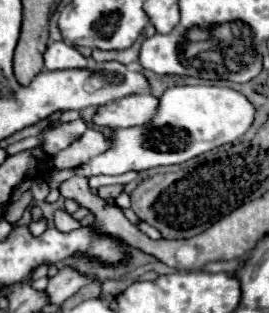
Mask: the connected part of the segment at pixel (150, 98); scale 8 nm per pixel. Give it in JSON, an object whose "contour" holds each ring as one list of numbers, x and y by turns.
{"contour":[[141,92,139,96,127,96,123,100,101,106,93,122,97,126,109,126,109,128,147,126,157,114,157,108,159,108,159,98,149,92]]}

